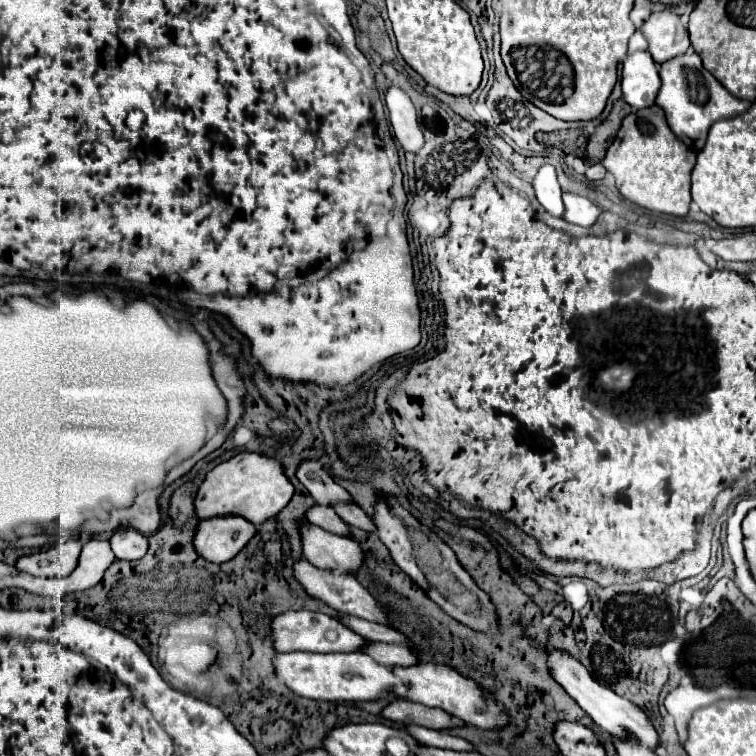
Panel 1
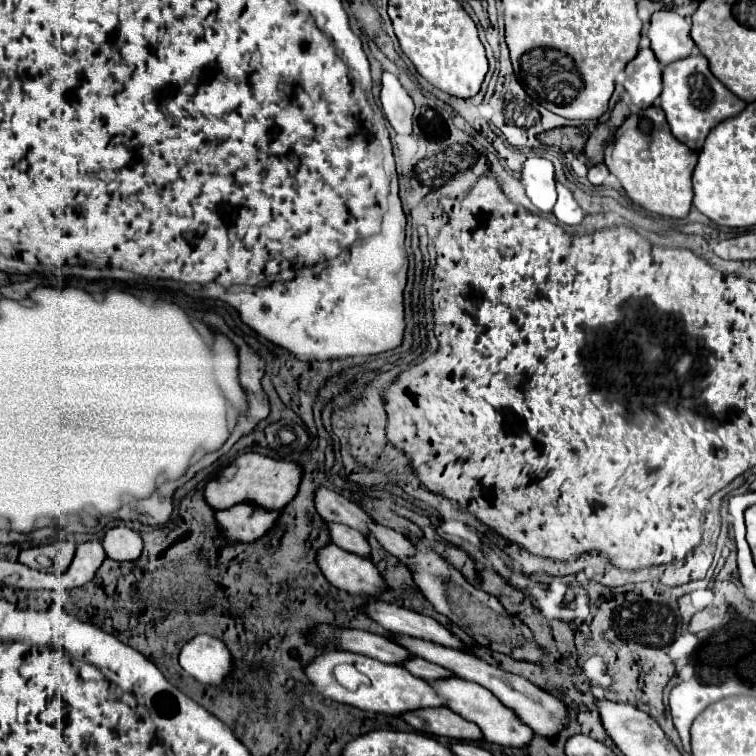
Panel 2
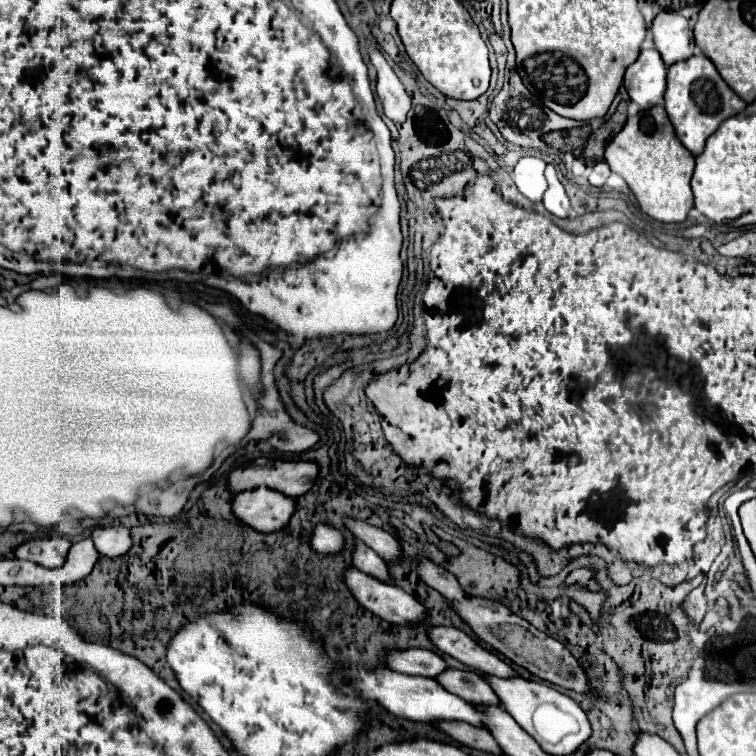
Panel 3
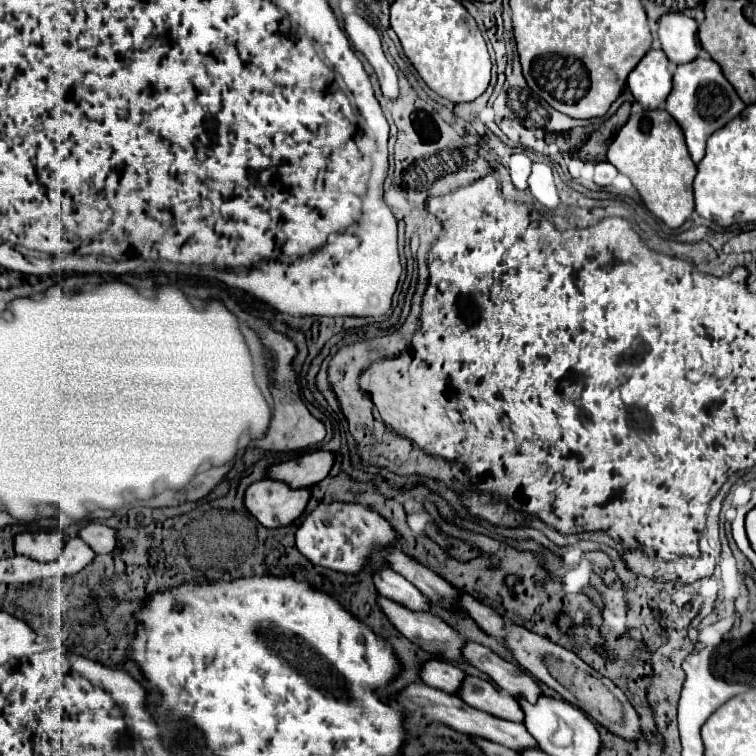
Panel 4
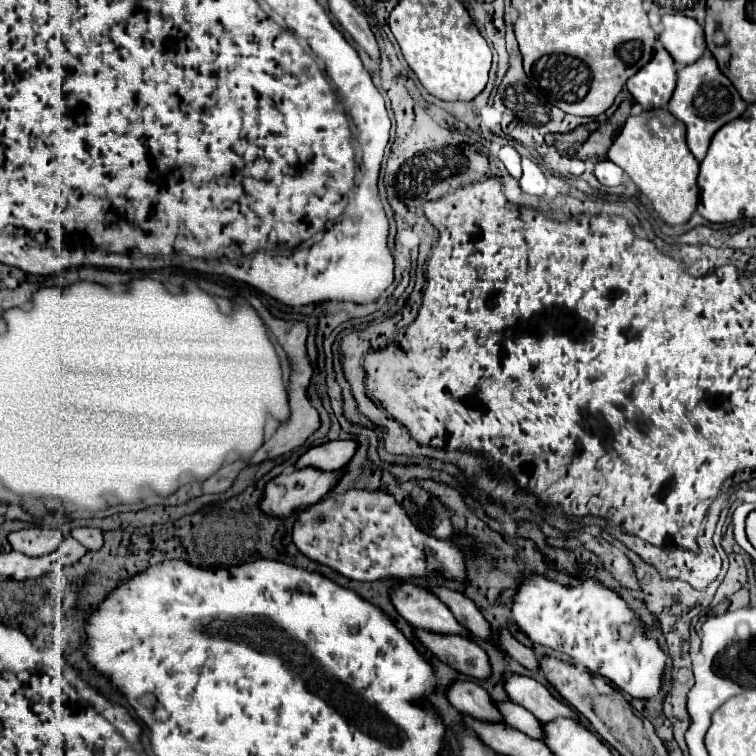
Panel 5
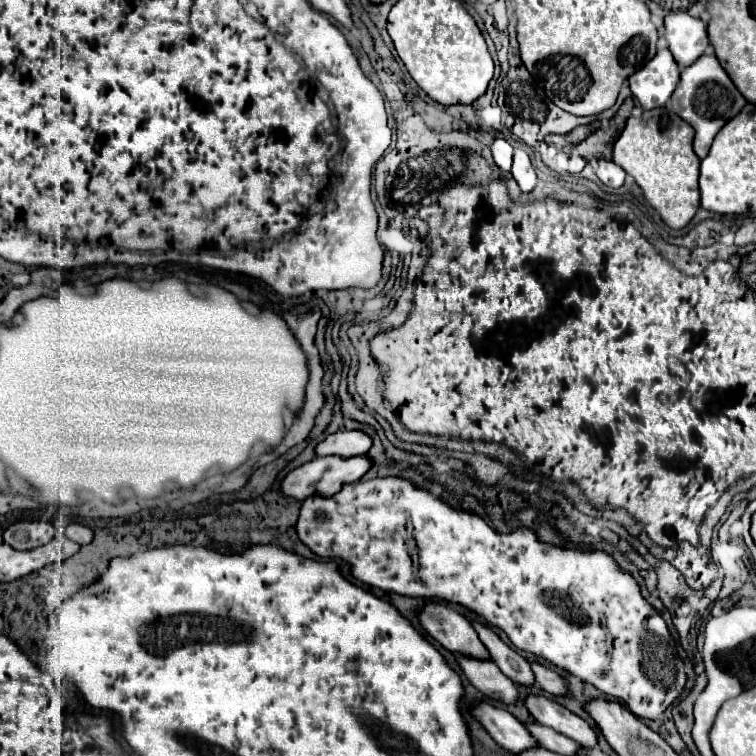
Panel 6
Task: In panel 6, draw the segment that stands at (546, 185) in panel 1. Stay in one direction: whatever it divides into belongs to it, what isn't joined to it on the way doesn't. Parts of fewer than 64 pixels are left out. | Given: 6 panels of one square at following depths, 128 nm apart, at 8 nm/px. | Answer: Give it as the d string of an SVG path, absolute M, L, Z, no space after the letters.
M498 138L490 148L492 148L492 156L494 156L496 164L502 170L508 172L512 168L512 152L514 152L514 148L506 140L502 140L502 138Z

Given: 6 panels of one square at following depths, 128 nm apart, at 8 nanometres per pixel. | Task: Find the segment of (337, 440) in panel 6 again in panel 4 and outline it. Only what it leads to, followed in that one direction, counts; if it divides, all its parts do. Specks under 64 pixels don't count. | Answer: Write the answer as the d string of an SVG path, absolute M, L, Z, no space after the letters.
M328 450L306 452L294 460L272 464L266 472L266 478L286 482L292 488L310 488L328 476L332 462L334 456Z

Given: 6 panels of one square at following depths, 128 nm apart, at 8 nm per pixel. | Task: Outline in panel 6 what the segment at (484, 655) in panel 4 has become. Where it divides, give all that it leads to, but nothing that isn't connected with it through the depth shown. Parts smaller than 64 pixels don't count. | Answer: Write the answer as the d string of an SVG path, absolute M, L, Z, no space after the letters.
M528 694L524 700L524 706L528 708L528 712L532 714L536 722L554 728L556 732L576 740L580 746L590 746L590 748L598 746L596 732L588 726L588 722L572 714L568 708L564 708L556 700L550 700L538 694Z

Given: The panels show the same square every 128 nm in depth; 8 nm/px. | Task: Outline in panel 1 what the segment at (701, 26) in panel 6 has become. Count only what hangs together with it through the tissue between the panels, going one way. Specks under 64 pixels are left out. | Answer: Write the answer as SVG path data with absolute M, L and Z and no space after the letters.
M670 10L654 12L644 22L640 32L648 40L648 52L652 54L656 64L662 64L684 54L690 46L688 28L680 20L680 16L676 16Z

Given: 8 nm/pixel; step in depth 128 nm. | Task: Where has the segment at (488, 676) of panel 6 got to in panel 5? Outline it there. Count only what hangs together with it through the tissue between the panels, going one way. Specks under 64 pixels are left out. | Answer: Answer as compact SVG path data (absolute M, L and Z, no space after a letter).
M414 630L416 640L428 648L438 660L446 662L450 668L470 676L470 678L488 678L490 660L488 654L466 636L438 636L428 630Z

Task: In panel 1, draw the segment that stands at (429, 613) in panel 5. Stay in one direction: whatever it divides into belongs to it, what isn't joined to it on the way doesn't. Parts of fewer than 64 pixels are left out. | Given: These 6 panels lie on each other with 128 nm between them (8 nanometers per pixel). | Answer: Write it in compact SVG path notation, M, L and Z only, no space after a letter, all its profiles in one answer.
M314 504L308 512L306 512L306 520L328 530L328 532L334 532L338 536L350 536L350 530L348 530L348 524L328 506L320 506L320 504Z

